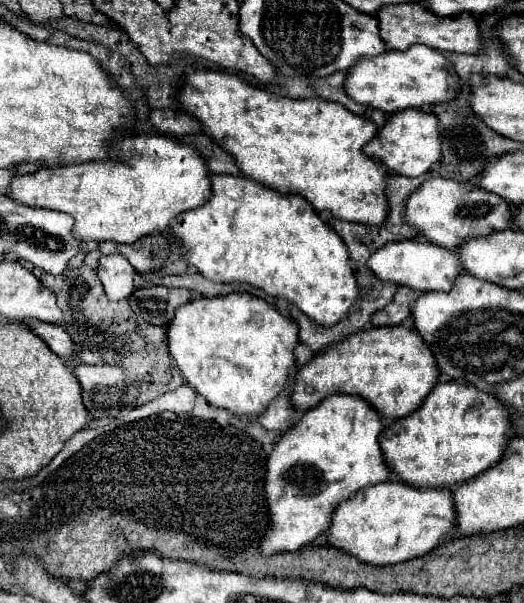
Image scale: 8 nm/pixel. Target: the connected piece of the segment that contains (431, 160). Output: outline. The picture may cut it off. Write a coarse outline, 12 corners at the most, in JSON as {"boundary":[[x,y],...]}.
{"boundary":[[388,115],[364,155],[418,177],[440,161],[438,119]]}

